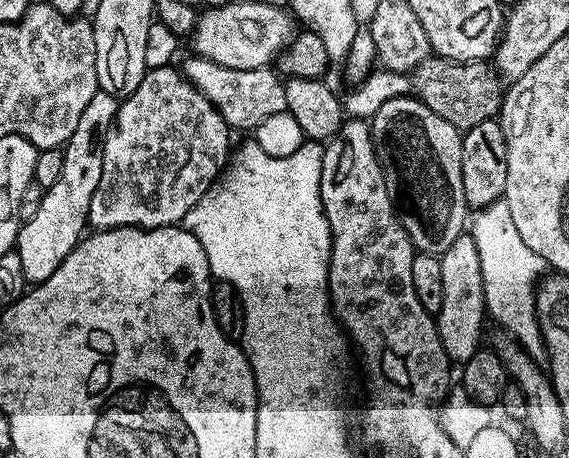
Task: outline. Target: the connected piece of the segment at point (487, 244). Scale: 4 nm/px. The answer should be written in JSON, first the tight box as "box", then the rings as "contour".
{"box":[468,199,548,361],"contour":[[[505,199],[492,202],[487,208],[477,209],[469,221],[468,234],[476,242],[476,251],[480,253],[480,278],[484,282],[489,319],[494,319],[506,331],[505,335],[532,359],[545,361],[546,343],[542,337],[542,327],[538,325],[536,310],[536,289],[548,268],[544,258],[530,249],[524,238],[520,238]]]}

